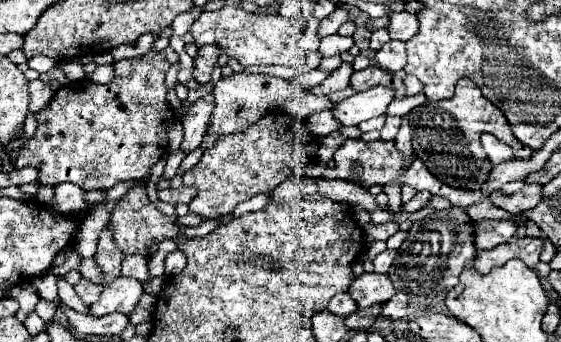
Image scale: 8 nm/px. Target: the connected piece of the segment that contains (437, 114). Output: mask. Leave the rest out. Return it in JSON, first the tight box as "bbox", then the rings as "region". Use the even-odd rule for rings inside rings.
{"bbox":[410,78,532,190],"region":[[[462,78],[456,84],[456,94],[450,100],[426,102],[414,108],[410,114],[412,126],[412,148],[414,154],[426,164],[426,168],[444,184],[462,190],[482,190],[484,182],[490,176],[492,164],[482,150],[480,136],[492,134],[504,144],[512,146],[516,160],[530,160],[532,150],[516,140],[510,130],[510,124],[500,108],[482,96],[478,86],[470,78]]]}

